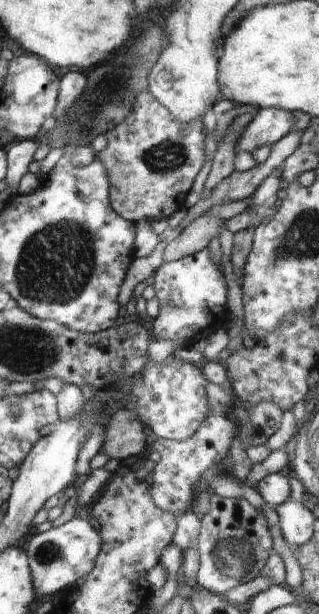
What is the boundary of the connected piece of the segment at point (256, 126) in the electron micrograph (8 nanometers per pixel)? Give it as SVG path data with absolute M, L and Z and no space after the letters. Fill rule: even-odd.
M259 108L255 117L238 139L237 151L252 151L262 145L275 145L293 131L293 116L286 109Z

